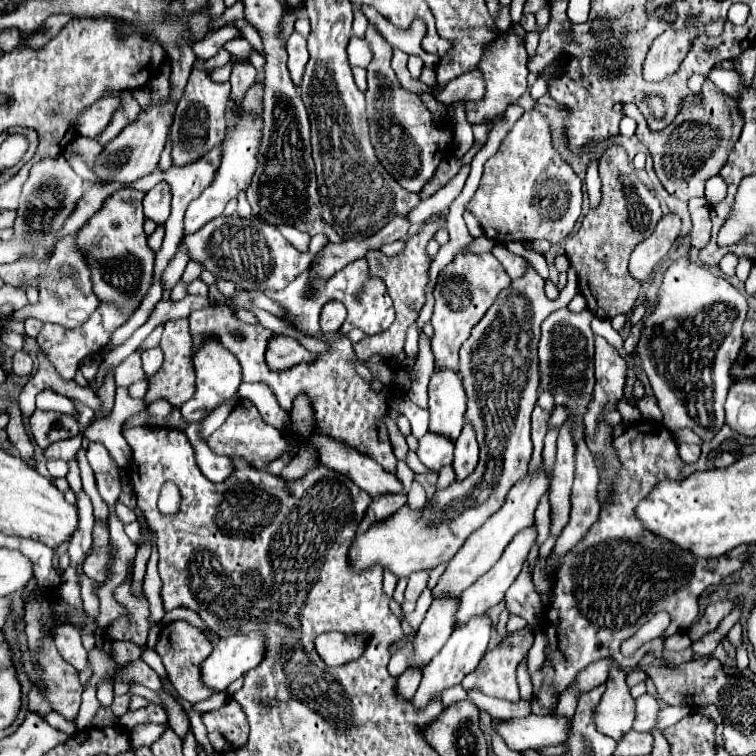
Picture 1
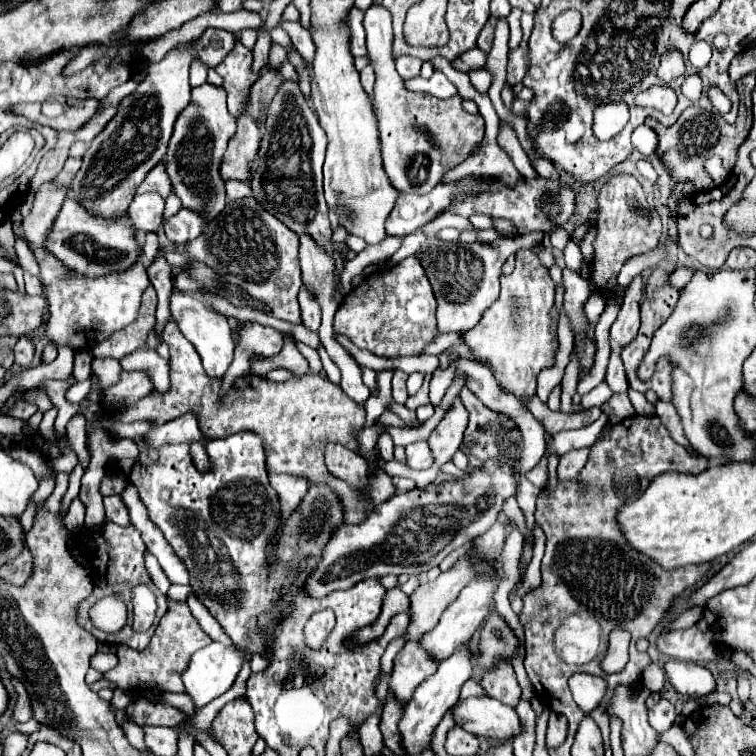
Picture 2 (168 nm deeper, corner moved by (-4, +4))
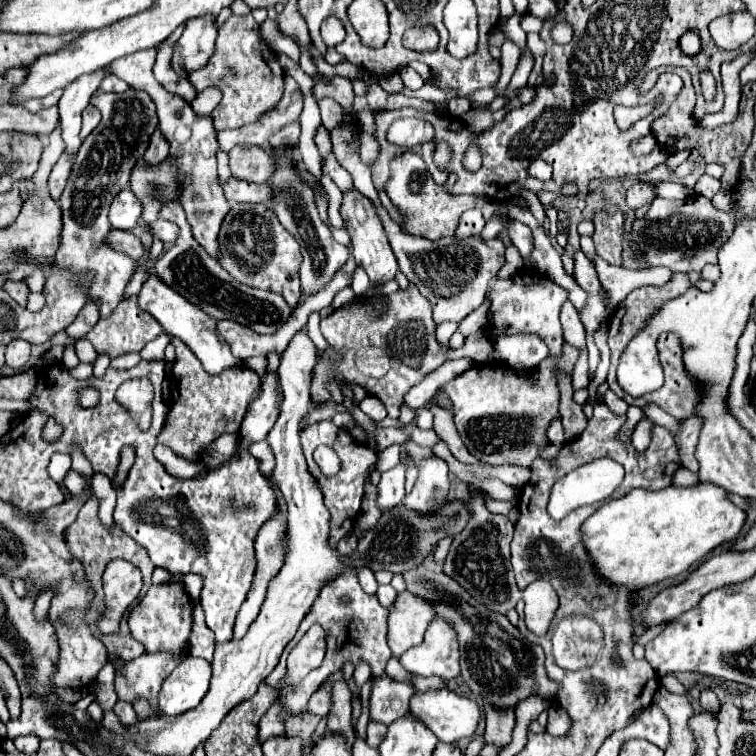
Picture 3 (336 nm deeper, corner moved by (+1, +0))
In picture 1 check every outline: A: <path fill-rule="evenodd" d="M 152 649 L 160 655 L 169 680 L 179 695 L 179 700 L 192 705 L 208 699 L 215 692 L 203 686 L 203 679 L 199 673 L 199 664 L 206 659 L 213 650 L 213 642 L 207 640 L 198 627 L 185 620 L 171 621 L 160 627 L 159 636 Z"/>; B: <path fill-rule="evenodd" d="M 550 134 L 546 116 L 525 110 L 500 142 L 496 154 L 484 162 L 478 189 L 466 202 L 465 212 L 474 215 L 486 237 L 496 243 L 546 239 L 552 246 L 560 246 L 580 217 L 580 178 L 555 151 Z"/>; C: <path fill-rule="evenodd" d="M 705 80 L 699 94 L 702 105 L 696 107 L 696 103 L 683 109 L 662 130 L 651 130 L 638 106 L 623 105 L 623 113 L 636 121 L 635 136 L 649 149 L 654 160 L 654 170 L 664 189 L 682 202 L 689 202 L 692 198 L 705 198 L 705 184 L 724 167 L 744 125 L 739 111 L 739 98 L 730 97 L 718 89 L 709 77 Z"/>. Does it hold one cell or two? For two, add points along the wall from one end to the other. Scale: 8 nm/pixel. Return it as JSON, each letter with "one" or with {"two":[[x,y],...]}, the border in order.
{"A":"one","B":"one","C":"one"}

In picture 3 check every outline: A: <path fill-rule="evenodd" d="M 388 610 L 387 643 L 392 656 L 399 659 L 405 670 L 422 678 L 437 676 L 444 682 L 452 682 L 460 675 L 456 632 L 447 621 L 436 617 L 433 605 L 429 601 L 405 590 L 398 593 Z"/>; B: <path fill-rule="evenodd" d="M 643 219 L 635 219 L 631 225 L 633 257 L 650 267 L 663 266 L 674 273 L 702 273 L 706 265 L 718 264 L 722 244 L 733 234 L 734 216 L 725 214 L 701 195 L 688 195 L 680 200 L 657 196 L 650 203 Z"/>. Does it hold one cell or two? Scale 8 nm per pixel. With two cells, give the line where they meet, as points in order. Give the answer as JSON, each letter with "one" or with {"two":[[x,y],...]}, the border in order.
{"A":{"two":[[436,617],[424,630],[421,642],[411,646],[397,657]]},"B":"one"}

